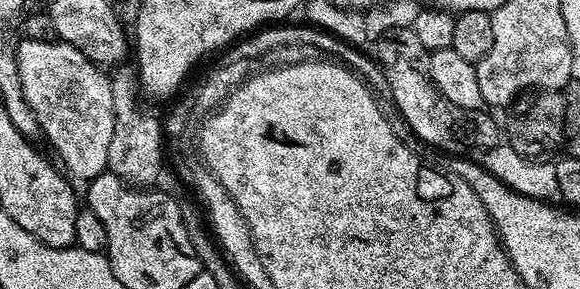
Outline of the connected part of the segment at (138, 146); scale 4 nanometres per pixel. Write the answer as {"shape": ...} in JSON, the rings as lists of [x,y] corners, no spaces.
{"shape":[[[130,67],[113,75],[110,81],[113,104],[113,130],[111,143],[108,144],[109,173],[123,178],[136,188],[148,188],[162,172],[164,166],[164,126],[161,119],[144,112],[138,102],[140,87],[137,73]]]}

